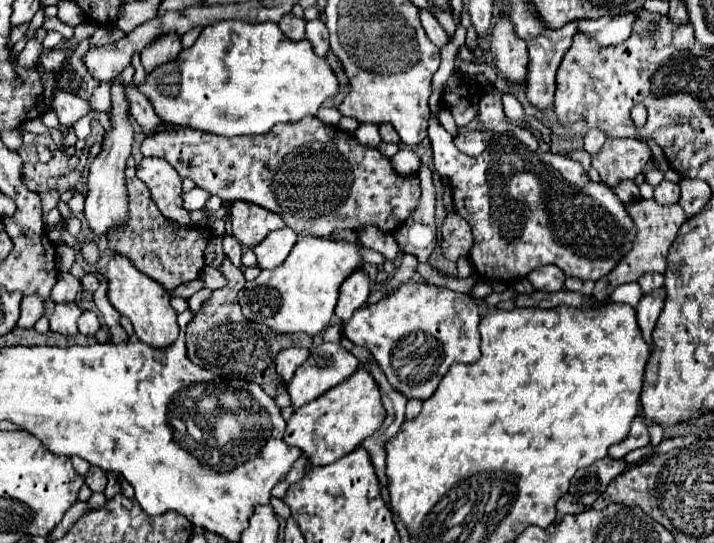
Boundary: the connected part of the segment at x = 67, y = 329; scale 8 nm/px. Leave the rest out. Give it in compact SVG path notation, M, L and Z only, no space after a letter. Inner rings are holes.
M76 302L56 304L54 314L50 316L50 330L64 336L76 336L78 334L76 322L80 316L82 316L82 308Z

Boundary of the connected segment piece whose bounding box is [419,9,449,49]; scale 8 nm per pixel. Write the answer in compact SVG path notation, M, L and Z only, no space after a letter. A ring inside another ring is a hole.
M420 9L419 17L422 26L428 38L440 49L442 49L449 41L447 33L440 26L439 22L429 12Z

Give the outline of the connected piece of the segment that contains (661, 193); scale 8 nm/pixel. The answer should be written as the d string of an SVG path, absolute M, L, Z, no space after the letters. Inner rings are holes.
M662 180L656 188L654 188L654 200L658 204L676 204L680 198L680 186L668 180Z

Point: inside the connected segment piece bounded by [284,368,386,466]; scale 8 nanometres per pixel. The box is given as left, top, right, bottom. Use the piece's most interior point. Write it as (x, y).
(327, 428)

